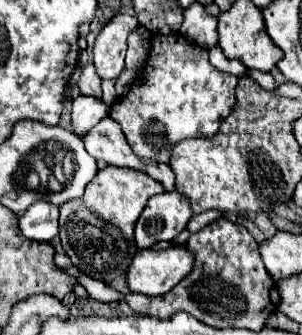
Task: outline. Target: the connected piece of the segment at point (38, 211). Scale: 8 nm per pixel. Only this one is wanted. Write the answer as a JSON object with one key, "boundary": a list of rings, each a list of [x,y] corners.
{"boundary":[[[36,202],[20,216],[18,224],[28,240],[52,242],[58,236],[58,208],[48,202]]]}

